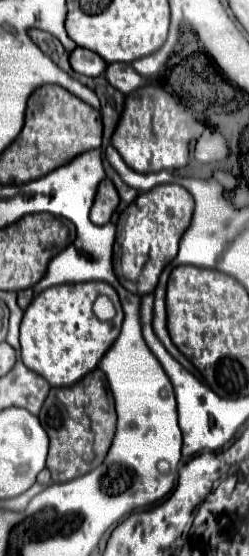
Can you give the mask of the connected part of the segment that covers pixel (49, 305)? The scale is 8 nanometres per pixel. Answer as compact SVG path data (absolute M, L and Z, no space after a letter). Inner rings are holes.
M107 282L63 284L43 290L25 310L21 322L21 360L23 364L43 376L51 386L71 386L85 374L97 368L103 354L115 342L121 332L123 310L117 292ZM99 294L111 298L117 308L117 316L109 322L101 322L93 314L93 302Z

